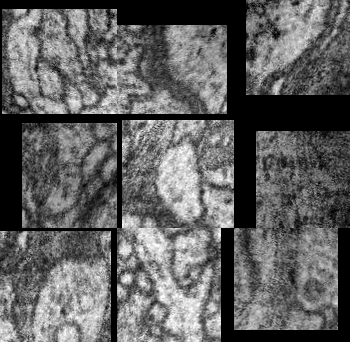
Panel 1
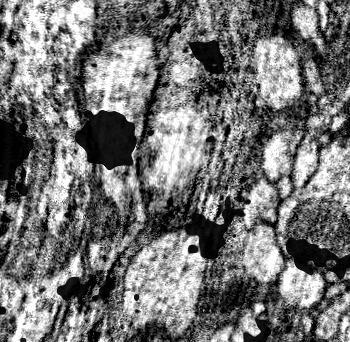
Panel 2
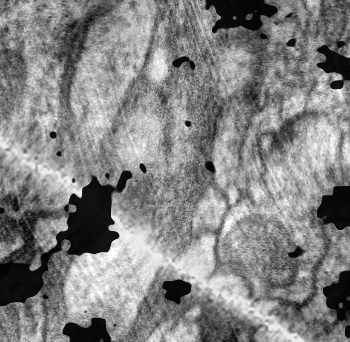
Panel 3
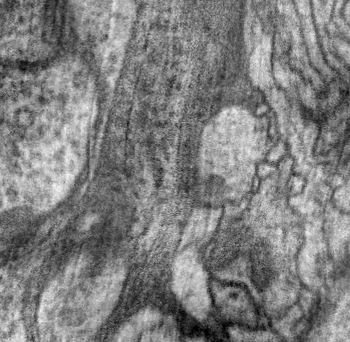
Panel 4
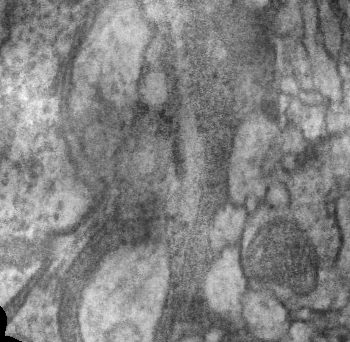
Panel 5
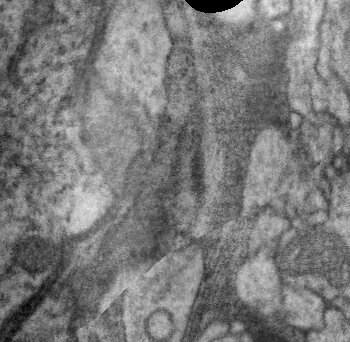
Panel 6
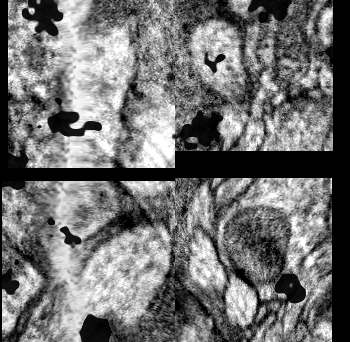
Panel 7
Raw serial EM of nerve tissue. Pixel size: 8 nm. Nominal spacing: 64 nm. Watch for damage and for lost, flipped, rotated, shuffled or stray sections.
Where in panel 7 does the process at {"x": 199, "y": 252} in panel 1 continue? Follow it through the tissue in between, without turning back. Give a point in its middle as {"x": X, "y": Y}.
{"x": 269, "y": 235}

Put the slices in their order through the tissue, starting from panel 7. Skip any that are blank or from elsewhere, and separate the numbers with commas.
7, 2, 3, 5, 6, 1, 4

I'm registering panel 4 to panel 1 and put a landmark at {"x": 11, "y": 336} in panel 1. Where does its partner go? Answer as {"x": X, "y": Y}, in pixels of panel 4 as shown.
{"x": 13, "y": 318}

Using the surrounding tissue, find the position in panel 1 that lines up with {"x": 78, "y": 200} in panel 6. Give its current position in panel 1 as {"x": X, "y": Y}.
{"x": 281, "y": 33}

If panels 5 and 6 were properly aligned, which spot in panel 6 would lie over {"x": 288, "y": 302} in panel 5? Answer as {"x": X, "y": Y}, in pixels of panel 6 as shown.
{"x": 323, "y": 292}

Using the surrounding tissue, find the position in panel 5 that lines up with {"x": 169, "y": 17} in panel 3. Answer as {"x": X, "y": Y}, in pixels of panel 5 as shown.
{"x": 161, "y": 42}

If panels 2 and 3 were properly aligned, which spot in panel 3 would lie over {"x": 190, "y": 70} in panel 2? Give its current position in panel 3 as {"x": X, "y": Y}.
{"x": 164, "y": 68}

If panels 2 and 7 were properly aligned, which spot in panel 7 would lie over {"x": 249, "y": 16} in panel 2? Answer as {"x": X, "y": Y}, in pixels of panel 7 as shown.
{"x": 188, "y": 5}

